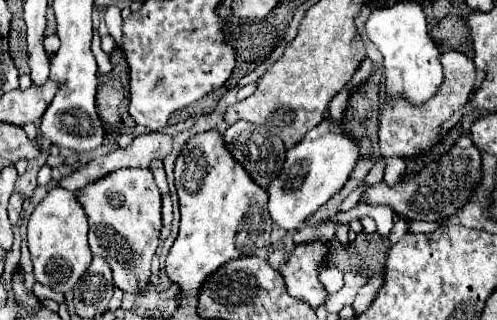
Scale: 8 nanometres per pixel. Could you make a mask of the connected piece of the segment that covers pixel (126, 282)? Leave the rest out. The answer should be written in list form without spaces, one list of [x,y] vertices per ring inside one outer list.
[[[148,168],[116,170],[114,174],[110,174],[110,178],[94,182],[90,190],[82,190],[82,194],[78,194],[78,202],[88,216],[90,250],[94,256],[102,256],[110,264],[114,286],[130,294],[140,294],[140,290],[148,290],[152,274],[150,264],[160,244],[162,228],[162,196],[152,172]]]

